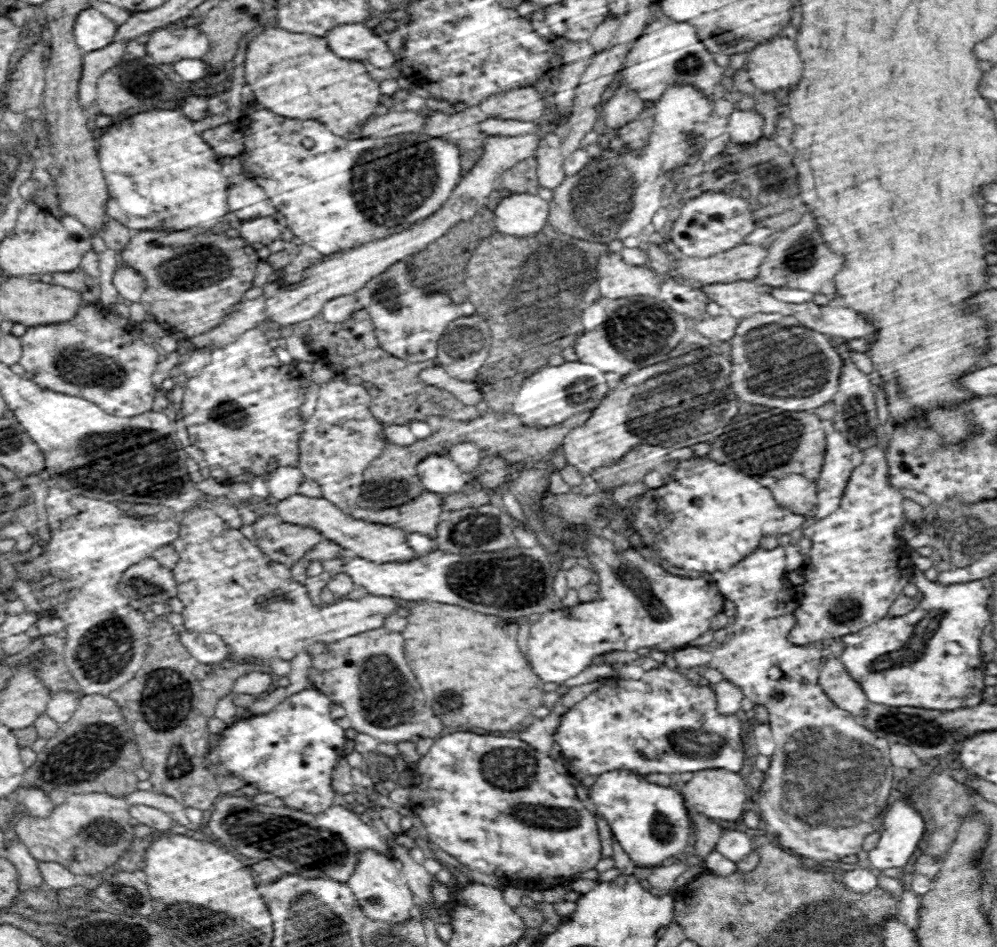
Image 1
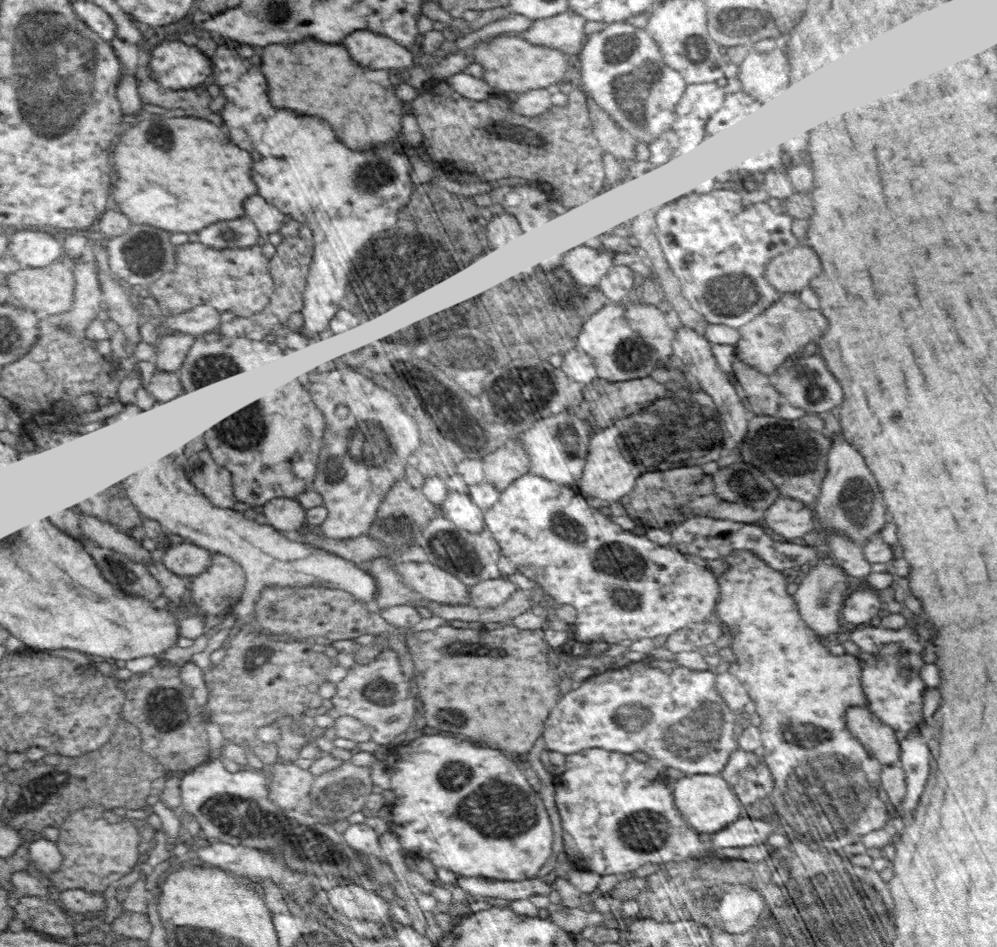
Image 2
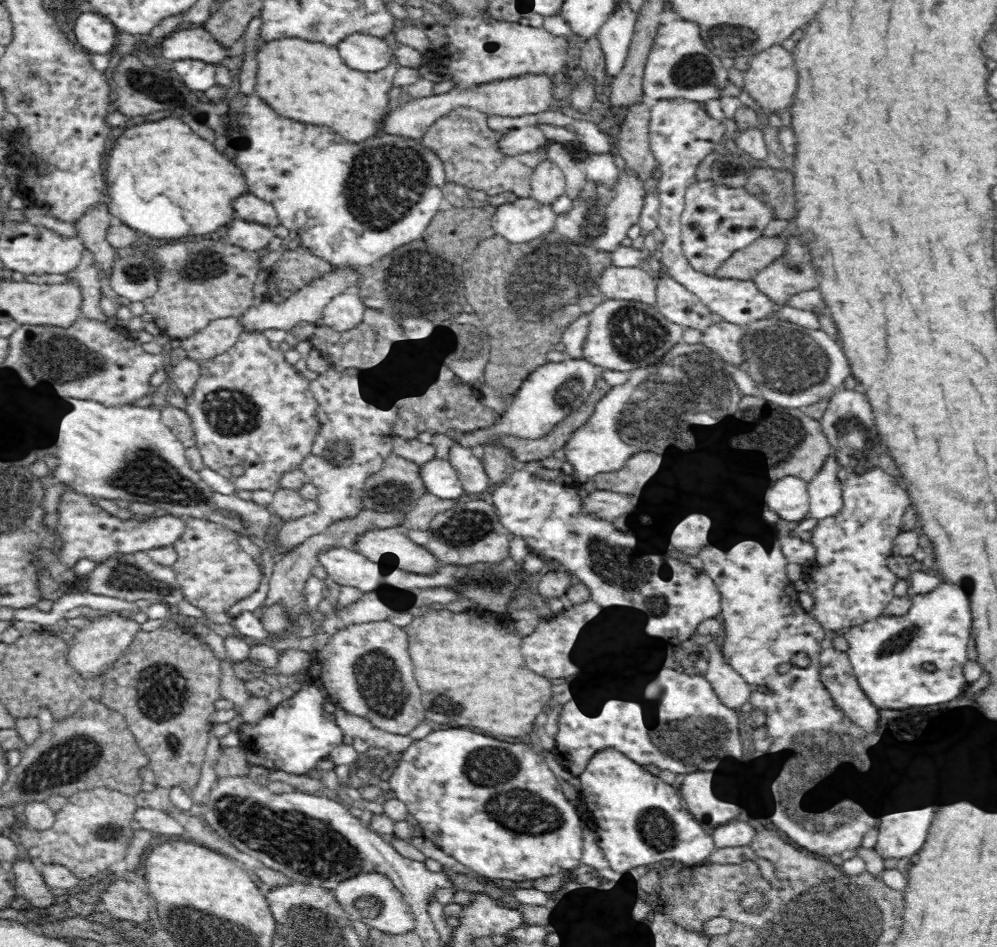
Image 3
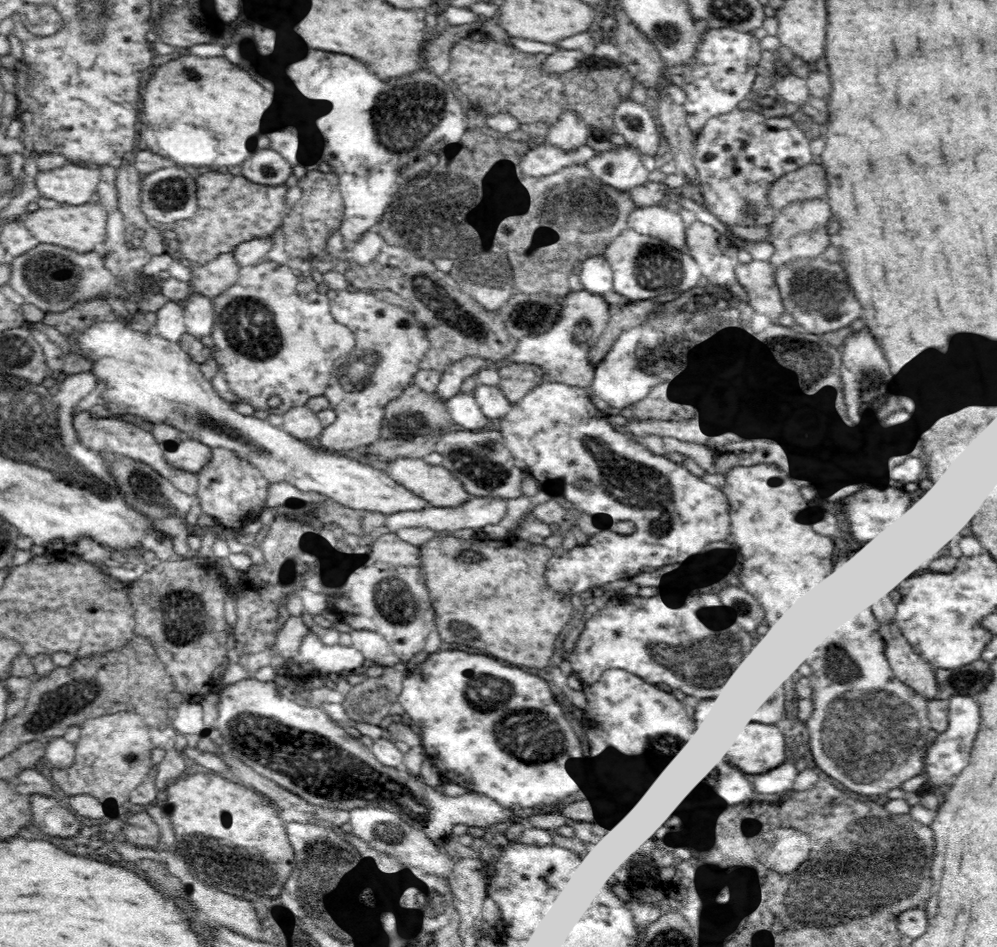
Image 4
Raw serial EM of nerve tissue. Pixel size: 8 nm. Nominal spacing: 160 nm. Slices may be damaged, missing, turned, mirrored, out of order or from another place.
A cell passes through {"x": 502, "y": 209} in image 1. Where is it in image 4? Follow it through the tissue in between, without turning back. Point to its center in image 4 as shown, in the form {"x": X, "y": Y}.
{"x": 541, "y": 162}

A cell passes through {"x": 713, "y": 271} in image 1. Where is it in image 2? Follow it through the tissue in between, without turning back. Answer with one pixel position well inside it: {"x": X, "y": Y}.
{"x": 793, "y": 271}

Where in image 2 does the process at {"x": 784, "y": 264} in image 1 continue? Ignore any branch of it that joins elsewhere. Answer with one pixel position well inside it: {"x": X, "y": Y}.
{"x": 767, "y": 342}

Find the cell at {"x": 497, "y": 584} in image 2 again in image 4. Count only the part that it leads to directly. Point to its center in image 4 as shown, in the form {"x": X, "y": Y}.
{"x": 478, "y": 512}

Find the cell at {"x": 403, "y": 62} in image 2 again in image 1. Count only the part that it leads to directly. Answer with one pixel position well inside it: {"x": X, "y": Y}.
{"x": 354, "y": 41}

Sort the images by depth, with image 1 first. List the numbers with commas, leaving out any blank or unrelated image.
1, 3, 4, 2

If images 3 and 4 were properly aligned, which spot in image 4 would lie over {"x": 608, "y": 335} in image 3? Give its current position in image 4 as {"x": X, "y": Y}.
{"x": 633, "y": 265}

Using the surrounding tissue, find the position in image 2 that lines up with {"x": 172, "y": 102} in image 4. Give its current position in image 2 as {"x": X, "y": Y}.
{"x": 137, "y": 161}

